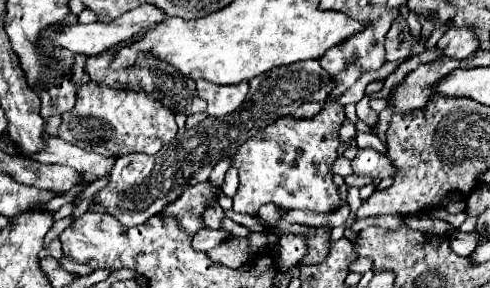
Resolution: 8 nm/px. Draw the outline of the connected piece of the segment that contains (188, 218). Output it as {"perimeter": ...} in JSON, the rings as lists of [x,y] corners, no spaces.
{"perimeter":[[[211,181],[191,185],[183,191],[181,197],[171,201],[161,211],[161,217],[175,217],[183,231],[195,235],[205,227],[203,211],[217,203],[217,191],[219,191],[219,187],[213,185]]]}

